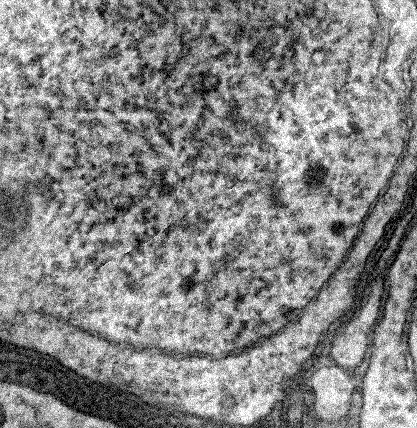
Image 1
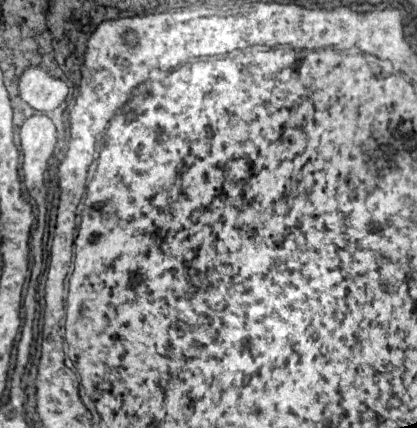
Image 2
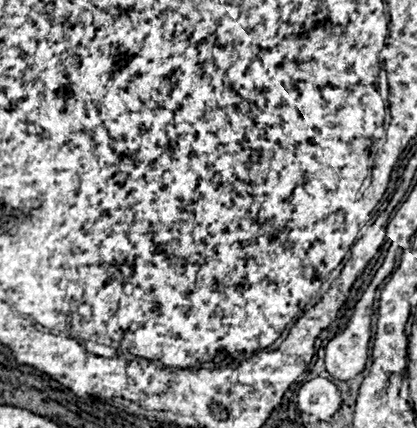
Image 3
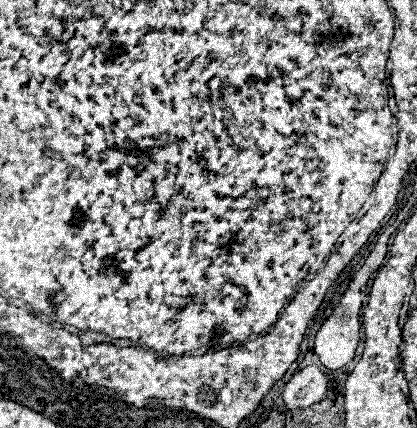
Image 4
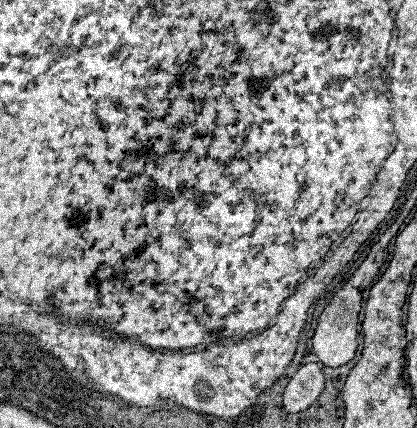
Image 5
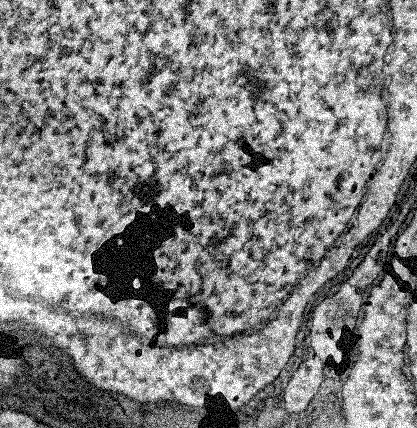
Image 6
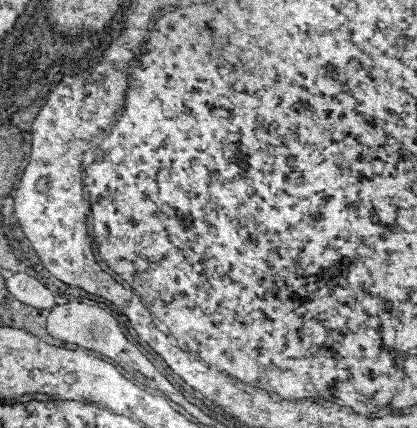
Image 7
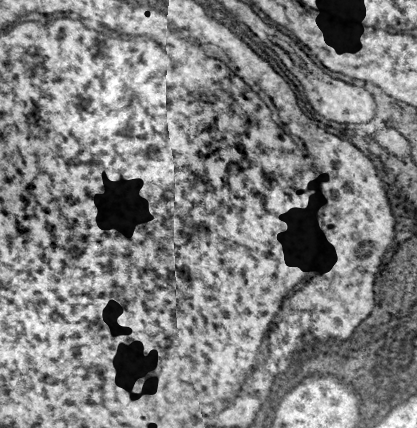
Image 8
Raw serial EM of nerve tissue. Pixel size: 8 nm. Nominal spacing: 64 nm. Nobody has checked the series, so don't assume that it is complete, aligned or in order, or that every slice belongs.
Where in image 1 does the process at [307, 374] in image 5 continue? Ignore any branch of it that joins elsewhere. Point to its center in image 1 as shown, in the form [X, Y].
[332, 386]

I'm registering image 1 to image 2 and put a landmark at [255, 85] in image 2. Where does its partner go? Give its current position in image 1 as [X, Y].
[130, 306]

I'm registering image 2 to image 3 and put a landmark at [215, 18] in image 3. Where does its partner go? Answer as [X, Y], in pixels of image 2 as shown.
[291, 403]

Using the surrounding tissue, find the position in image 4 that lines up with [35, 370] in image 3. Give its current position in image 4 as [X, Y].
[26, 360]

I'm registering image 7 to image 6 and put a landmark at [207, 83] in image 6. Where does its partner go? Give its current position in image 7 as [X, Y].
[339, 226]

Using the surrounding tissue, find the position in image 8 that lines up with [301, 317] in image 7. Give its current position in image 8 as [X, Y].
[128, 117]

